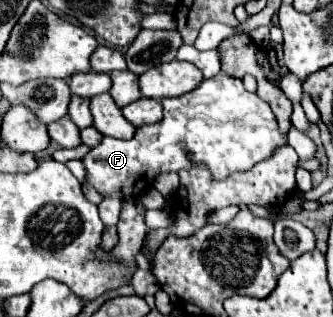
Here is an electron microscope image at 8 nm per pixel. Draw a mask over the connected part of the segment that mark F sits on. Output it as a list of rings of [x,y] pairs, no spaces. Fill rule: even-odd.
[[[225,72],[203,80],[203,84],[179,98],[163,100],[165,120],[137,128],[131,140],[103,138],[85,158],[87,184],[103,194],[101,220],[105,226],[115,226],[123,200],[141,196],[143,188],[151,186],[161,172],[179,172],[191,164],[209,166],[215,180],[223,180],[237,170],[253,168],[257,162],[267,160],[281,146],[287,146],[287,136],[279,130],[277,118],[269,104],[257,94],[243,88],[239,78]]]

